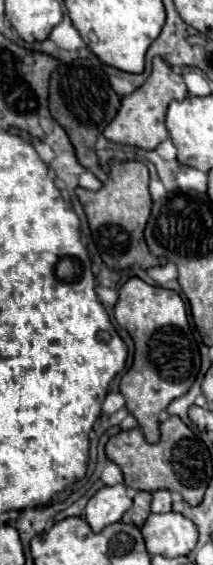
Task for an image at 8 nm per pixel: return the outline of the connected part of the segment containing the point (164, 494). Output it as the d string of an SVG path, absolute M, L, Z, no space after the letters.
M166 489L154 491L154 493L152 493L150 511L152 511L152 513L168 513L170 509L172 509L172 503L170 503L170 491L166 491Z

